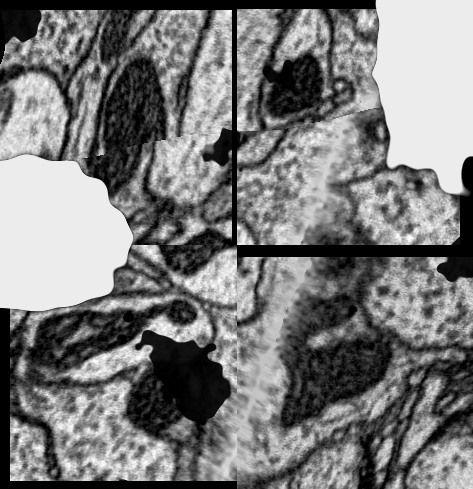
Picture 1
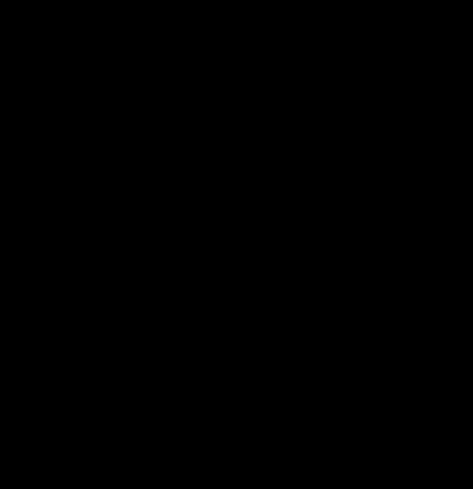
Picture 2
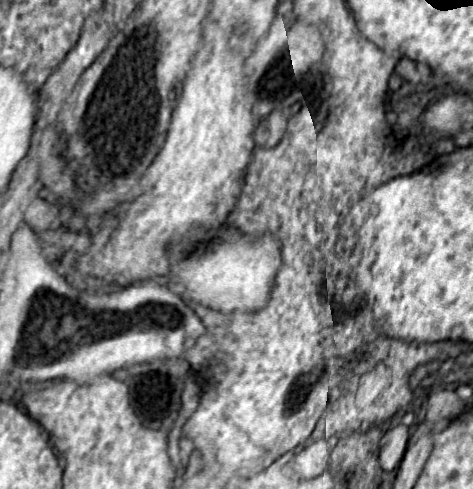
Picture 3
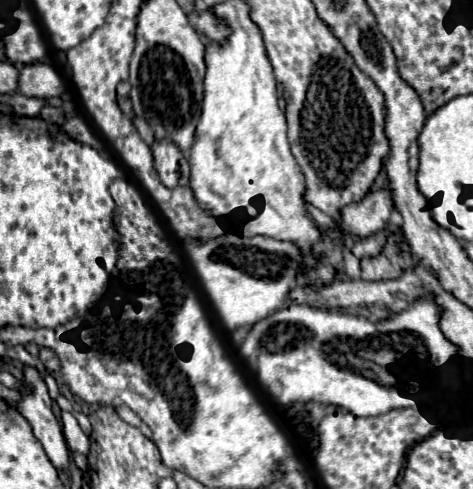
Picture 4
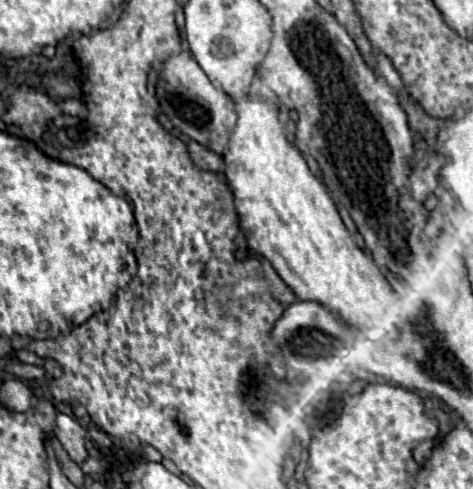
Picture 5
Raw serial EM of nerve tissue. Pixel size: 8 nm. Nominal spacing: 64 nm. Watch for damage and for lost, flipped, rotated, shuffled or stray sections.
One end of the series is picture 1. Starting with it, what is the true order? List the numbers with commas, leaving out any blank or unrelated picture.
1, 4, 3, 5

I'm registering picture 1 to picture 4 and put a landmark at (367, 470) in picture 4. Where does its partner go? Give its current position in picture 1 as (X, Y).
(83, 441)

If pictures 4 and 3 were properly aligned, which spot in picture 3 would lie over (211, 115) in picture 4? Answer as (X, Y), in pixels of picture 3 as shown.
(243, 93)

